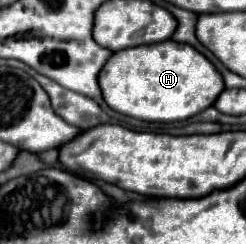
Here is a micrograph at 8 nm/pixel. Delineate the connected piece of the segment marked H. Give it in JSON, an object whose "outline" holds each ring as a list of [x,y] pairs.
{"outline":[[[164,40],[114,52],[98,74],[104,102],[126,116],[146,122],[186,120],[212,106],[216,94],[224,90],[218,70],[190,44]]]}

